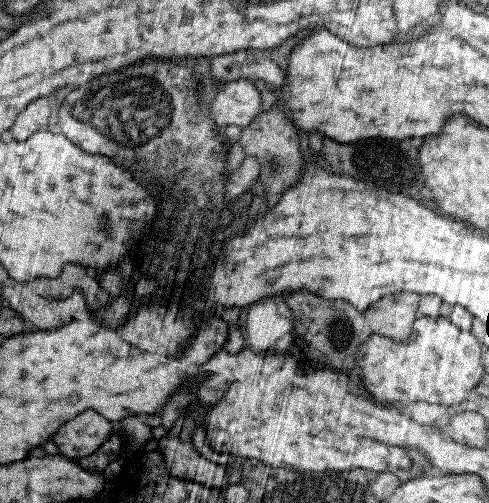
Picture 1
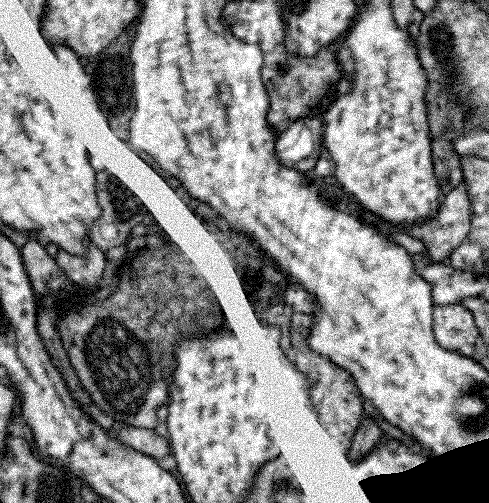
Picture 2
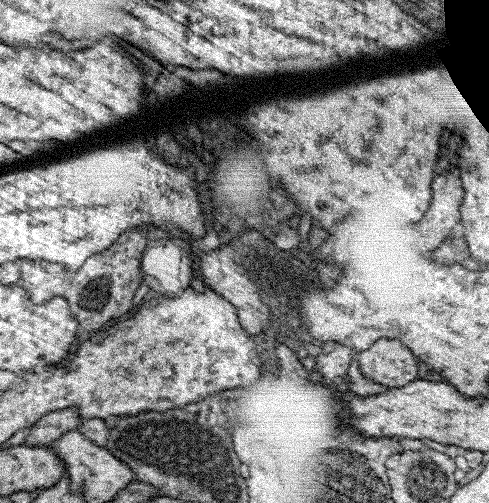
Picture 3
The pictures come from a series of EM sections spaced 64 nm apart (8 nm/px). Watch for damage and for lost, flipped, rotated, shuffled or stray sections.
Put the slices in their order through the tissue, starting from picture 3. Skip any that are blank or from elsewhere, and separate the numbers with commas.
3, 1, 2

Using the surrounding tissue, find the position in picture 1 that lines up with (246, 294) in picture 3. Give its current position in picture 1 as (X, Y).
(190, 350)

